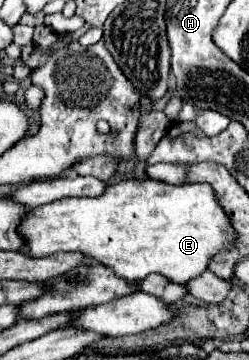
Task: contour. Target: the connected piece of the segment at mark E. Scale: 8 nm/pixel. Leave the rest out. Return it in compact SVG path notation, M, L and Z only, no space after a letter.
M149 177L143 181L129 179L113 183L99 197L71 197L39 205L23 217L17 231L25 239L23 251L31 257L47 257L57 251L77 251L103 263L105 267L111 267L127 281L139 281L151 273L159 273L173 283L187 283L203 273L209 261L223 247L233 243L233 229L227 221L227 215L219 207L217 197L207 183L169 185Z

